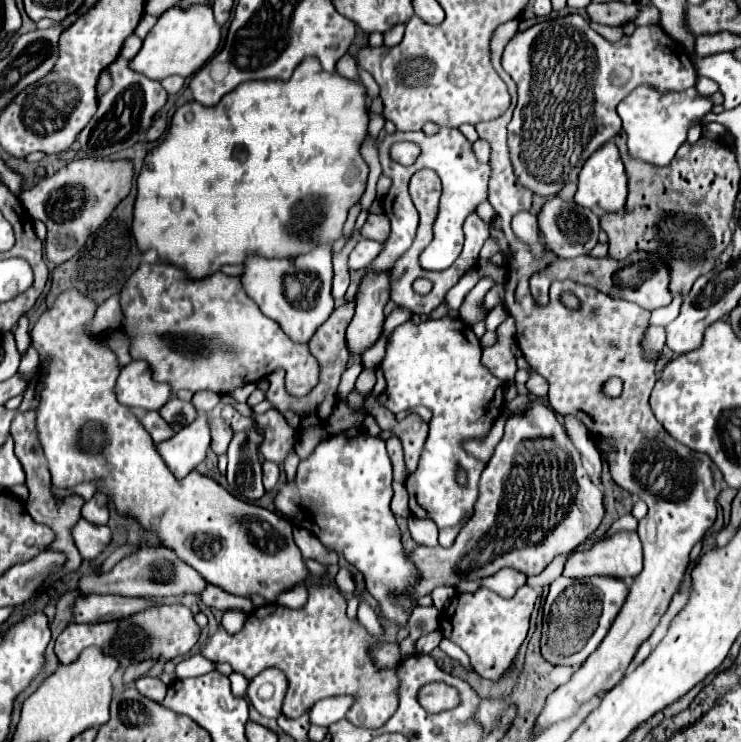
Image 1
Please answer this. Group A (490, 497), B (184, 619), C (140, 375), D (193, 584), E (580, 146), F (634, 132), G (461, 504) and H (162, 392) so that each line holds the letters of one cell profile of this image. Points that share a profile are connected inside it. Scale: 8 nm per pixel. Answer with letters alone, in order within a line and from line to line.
A
B
C H
D
E
F
G

